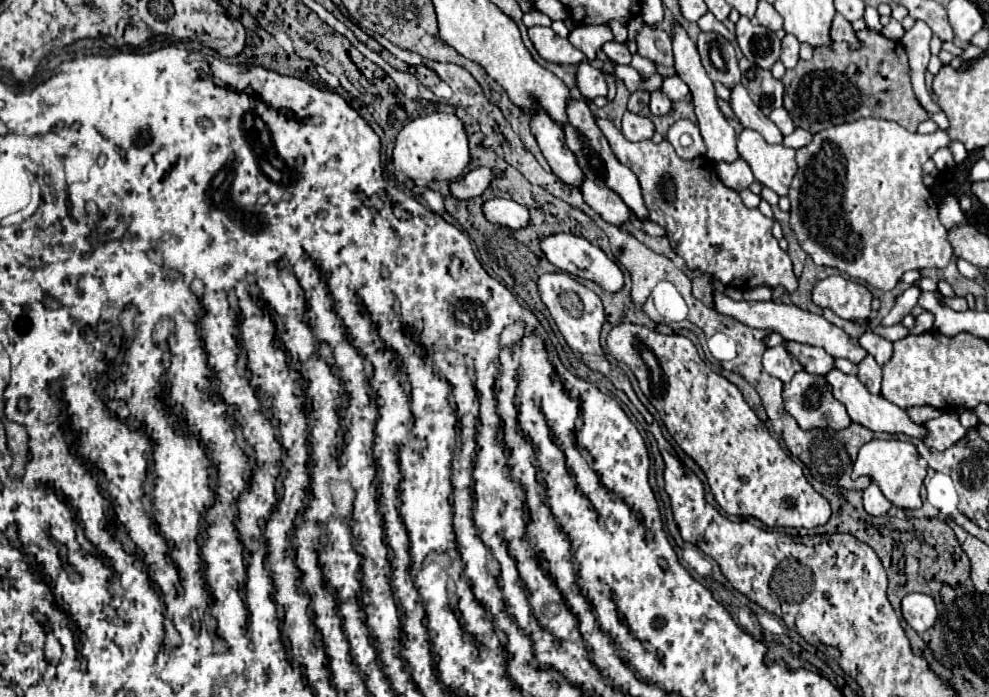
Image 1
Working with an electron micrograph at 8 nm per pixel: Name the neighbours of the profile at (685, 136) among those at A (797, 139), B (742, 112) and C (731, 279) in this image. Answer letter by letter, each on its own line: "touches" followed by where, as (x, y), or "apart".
A: apart
B: apart
C: touches (679, 156)

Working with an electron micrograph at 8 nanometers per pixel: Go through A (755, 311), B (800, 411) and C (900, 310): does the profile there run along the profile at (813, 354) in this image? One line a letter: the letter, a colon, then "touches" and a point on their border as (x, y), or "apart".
A: touches (811, 344)
B: touches (812, 373)
C: apart

